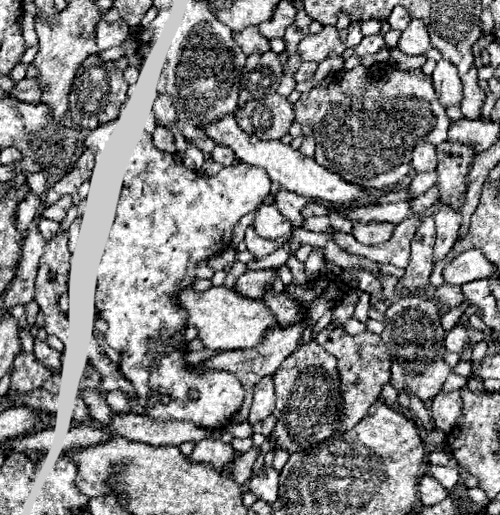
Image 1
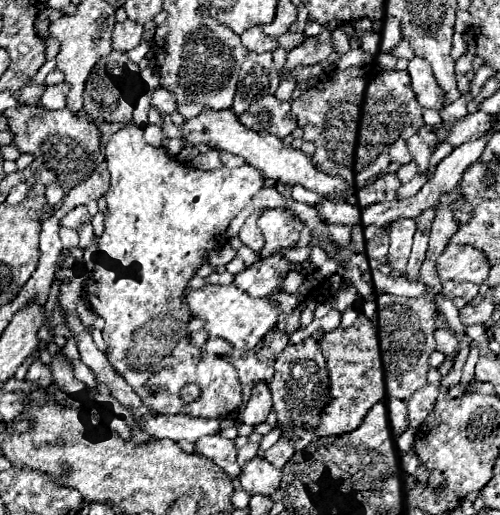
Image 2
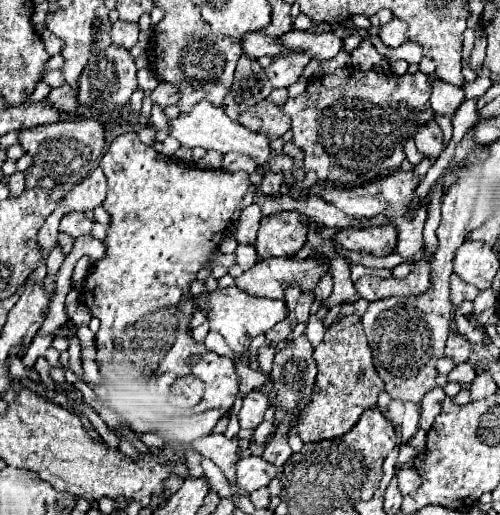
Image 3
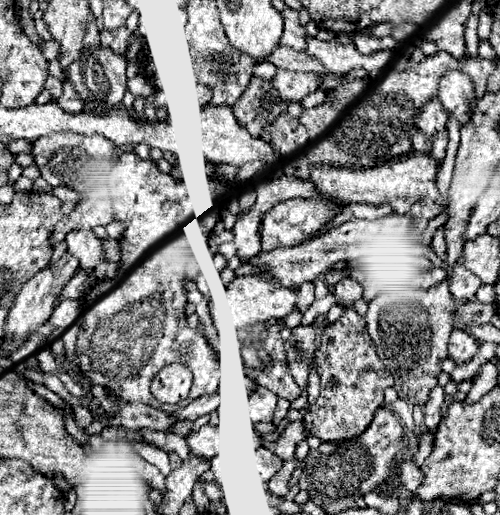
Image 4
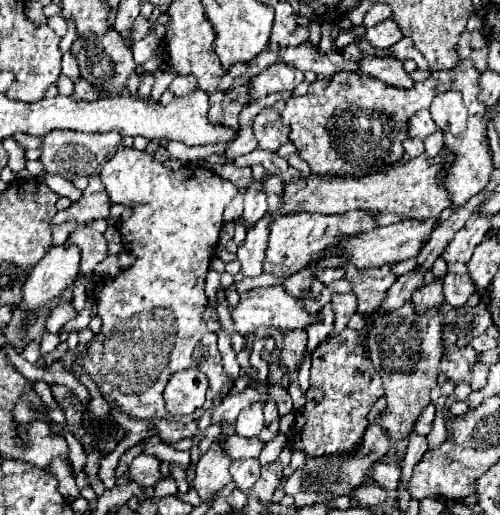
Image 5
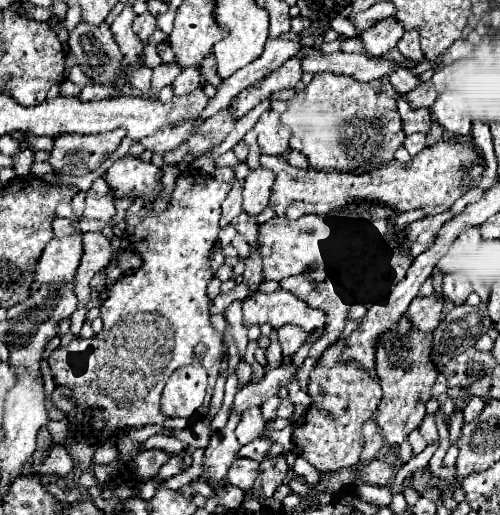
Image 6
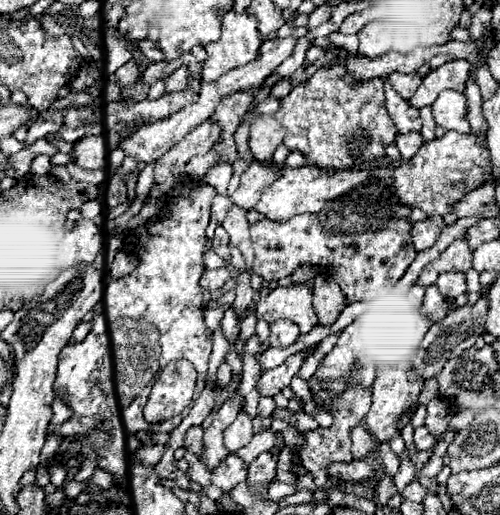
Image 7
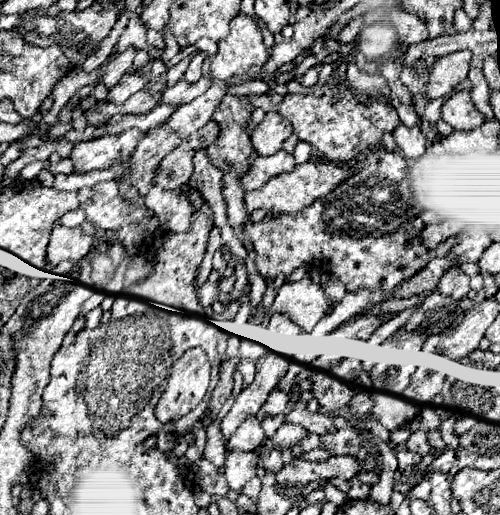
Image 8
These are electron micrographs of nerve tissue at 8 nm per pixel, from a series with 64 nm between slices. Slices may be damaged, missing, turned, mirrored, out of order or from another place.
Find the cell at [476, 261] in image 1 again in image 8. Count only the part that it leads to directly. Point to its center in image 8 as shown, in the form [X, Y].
[498, 259]

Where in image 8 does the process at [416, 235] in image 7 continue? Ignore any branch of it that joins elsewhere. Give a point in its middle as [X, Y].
[438, 235]

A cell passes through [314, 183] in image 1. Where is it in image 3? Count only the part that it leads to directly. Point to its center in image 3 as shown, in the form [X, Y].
[206, 126]

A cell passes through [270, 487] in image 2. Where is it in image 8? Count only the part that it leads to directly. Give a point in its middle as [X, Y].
[240, 467]

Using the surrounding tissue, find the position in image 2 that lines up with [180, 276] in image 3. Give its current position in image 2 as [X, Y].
[186, 276]

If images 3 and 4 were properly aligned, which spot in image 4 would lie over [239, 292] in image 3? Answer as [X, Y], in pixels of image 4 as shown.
[237, 280]

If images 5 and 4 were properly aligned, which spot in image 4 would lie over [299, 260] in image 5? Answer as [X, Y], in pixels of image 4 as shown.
[301, 247]

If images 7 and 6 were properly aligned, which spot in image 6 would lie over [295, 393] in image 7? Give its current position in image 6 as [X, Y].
[301, 392]

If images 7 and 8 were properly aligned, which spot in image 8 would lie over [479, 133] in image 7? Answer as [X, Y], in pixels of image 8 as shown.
[483, 129]

